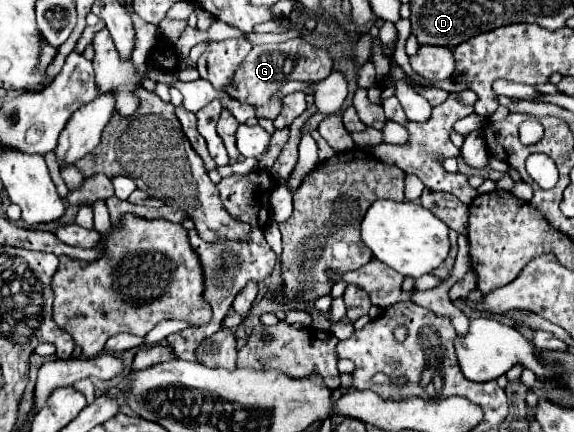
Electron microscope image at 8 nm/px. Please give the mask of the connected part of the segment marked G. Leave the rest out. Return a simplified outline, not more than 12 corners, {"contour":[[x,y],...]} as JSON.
{"contour":[[253,46],[227,94],[275,120],[289,80],[323,80],[327,50]]}

